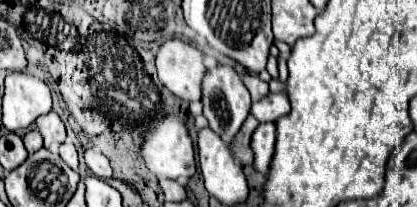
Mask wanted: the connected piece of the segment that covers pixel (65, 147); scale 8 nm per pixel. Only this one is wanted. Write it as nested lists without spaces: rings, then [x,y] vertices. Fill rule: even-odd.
[[[68,141],[62,143],[60,146],[60,157],[62,157],[72,169],[74,169],[74,167],[78,169],[78,152],[72,143],[68,143]]]

